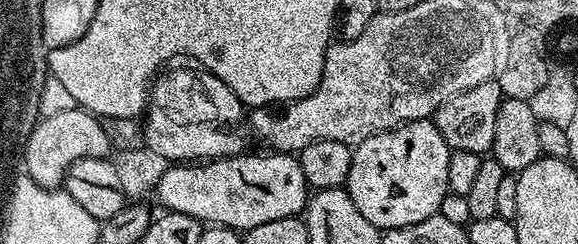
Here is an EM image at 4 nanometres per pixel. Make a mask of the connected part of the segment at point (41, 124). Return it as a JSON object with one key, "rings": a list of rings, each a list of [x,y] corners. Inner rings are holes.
{"rings":[[[73,106],[38,121],[25,147],[25,172],[42,188],[58,189],[66,181],[67,171],[73,162],[90,156],[106,157],[111,151],[111,140],[103,129],[103,120],[83,108]]]}

